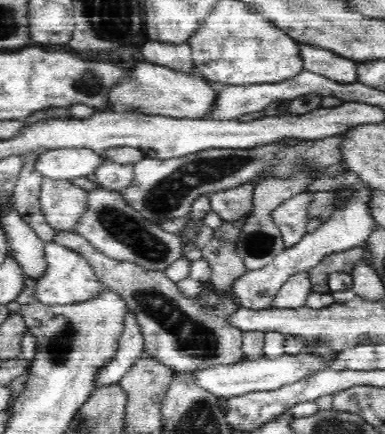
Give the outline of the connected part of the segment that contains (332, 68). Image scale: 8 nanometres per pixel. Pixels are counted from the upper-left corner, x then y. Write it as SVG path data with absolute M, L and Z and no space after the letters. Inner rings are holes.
M300 44L304 69L342 84L358 81L356 62L327 49Z

